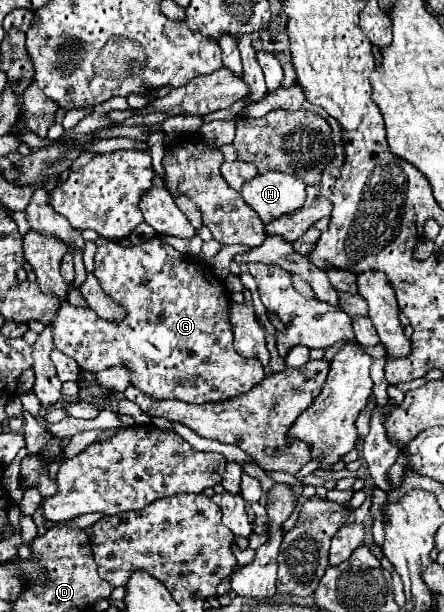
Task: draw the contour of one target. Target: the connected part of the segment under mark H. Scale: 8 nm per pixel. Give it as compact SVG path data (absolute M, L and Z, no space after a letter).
M266 172L244 184L242 198L258 218L268 224L274 218L296 212L304 206L306 184L294 174Z

